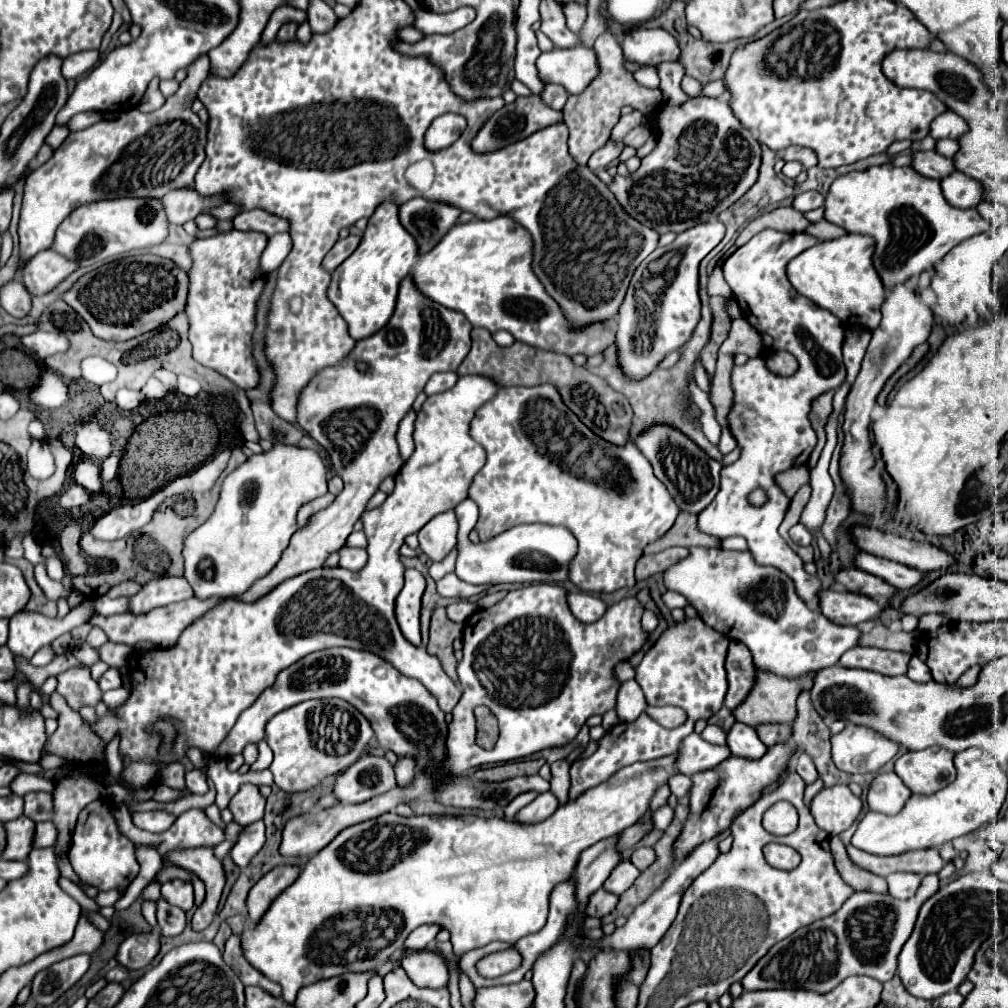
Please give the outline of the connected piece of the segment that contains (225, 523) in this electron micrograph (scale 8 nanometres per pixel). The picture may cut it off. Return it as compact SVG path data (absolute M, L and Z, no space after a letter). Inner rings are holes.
M275 444L273 450L251 456L245 464L241 464L235 472L231 472L221 488L221 498L217 502L215 512L211 518L193 530L183 548L185 558L185 578L191 584L195 598L209 600L209 598L231 598L241 596L251 588L251 584L265 576L281 558L281 552L287 548L289 538L297 530L297 510L301 504L319 498L327 492L327 466L319 458L315 450L299 448L299 446L287 446L287 444ZM203 560L211 560L211 576L205 576L205 568L201 568Z

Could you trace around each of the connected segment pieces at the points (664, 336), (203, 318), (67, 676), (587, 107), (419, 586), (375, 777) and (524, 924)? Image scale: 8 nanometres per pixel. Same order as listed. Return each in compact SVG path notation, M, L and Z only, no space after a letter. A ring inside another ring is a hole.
M717 218L693 226L677 234L675 242L669 246L657 248L637 268L619 308L619 330L615 338L619 364L623 364L623 372L627 372L631 380L643 380L643 376L649 376L669 352L679 350L691 340L693 330L701 320L699 264L723 236L725 226Z
M229 230L219 232L209 238L199 238L191 244L193 254L193 268L189 270L191 288L187 300L187 316L191 322L191 344L193 344L193 358L203 364L205 368L217 370L239 388L257 388L261 382L261 374L257 370L257 362L251 354L251 338L255 332L255 314L257 314L257 300L267 284L267 278L261 270L261 254L267 246L267 236L263 232L241 232Z
M79 662L79 666L73 666L57 676L55 692L61 694L73 710L81 710L83 706L95 708L103 700L103 692L97 686L99 684L91 678L89 666Z
M605 30L603 36L597 38L595 42L595 52L599 60L599 76L591 82L591 86L579 94L579 96L569 96L565 108L563 108L563 120L569 128L569 154L577 164L587 164L589 156L599 150L611 136L611 128L619 120L619 112L623 106L637 108L643 114L649 114L657 110L663 102L661 90L659 88L645 88L641 86L629 70L623 66L623 52L621 46L617 44L617 38L611 34L611 30Z
M405 570L405 586L397 596L395 602L395 616L403 636L419 646L421 632L419 632L419 616L421 616L421 598L427 588L427 582L419 570Z
M363 754L355 764L335 776L333 794L341 804L361 804L383 792L397 788L395 774L387 758Z
M671 754L671 756L663 756L659 760L635 762L631 766L625 766L619 772L615 772L607 782L603 782L603 784L583 792L583 796L579 796L573 802L567 802L567 804L559 806L547 820L543 820L539 824L515 824L515 822L507 822L503 818L483 820L483 818L473 818L473 816L467 816L467 818L459 818L459 816L411 816L411 818L403 818L403 816L395 814L395 812L387 812L383 816L377 816L375 820L367 820L363 824L355 824L355 828L345 828L343 832L339 832L339 836L335 836L335 840L331 840L331 844L327 844L327 848L323 848L323 852L317 852L313 858L307 860L305 868L299 874L299 878L287 888L287 892L283 892L279 898L273 900L271 908L265 912L261 922L251 926L249 930L245 930L241 934L245 958L261 974L265 974L273 982L281 984L283 1000L293 1004L295 998L297 998L297 992L303 986L315 984L319 980L327 980L331 976L339 976L343 972L373 972L373 970L377 970L381 964L385 964L389 960L389 956L393 952L403 948L403 940L407 940L407 936L421 924L441 924L443 928L447 928L451 932L451 944L455 960L459 960L465 952L469 952L473 948L479 948L479 946L485 946L485 944L489 944L493 940L515 944L519 938L523 938L527 934L535 934L535 932L539 932L545 926L547 908L549 908L549 894L555 888L555 884L565 882L571 876L571 872L573 872L573 868L577 864L579 854L585 848L597 844L599 840L605 840L611 834L617 834L623 828L635 824L647 812L653 794L663 784L667 784L671 776L679 774L679 770L675 768L677 756L679 754Z

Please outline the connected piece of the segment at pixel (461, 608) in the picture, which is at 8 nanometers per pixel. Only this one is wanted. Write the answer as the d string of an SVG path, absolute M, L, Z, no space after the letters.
M453 602L453 604L447 606L447 616L449 616L449 620L461 624L461 622L465 622L475 610L477 610L477 602Z

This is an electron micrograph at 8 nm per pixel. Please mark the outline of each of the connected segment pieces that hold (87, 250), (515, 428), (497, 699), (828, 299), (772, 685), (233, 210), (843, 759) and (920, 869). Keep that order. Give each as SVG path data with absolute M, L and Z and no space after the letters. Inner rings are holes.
M115 198L89 202L73 210L57 228L53 250L81 266L93 266L115 254L161 244L169 234L169 220L159 198Z
M541 384L541 386L533 386L533 388L525 388L525 386L499 388L499 392L495 394L495 398L491 398L489 402L485 402L475 412L475 418L471 420L471 438L475 442L479 442L485 448L485 452L487 452L487 464L479 470L479 474L475 476L475 480L473 480L471 488L469 488L469 498L473 498L477 502L477 506L479 506L479 520L475 524L475 530L477 530L479 538L481 538L481 542L491 540L491 538L503 534L505 530L509 530L509 528L513 528L517 524L543 522L543 524L553 524L553 526L565 526L577 538L577 542L579 542L579 550L573 556L571 566L569 566L569 572L571 572L569 574L569 580L577 588L581 588L585 592L615 592L619 588L631 588L631 586L635 586L635 564L637 564L639 556L643 556L643 548L649 542L655 542L663 534L667 534L671 530L671 526L675 524L677 516L679 516L677 504L671 500L671 494L667 492L665 484L653 474L651 464L639 452L639 448L633 442L627 442L623 446L617 446L617 444L611 444L611 442L603 440L601 436L595 436L595 432L591 432L581 420L577 420L575 414L563 404L559 392L551 384Z
M529 584L529 586L523 586L519 590L513 590L509 592L503 600L499 600L495 606L491 608L483 608L479 612L475 612L467 622L465 622L465 630L463 630L463 658L457 666L457 674L459 674L459 680L461 680L461 688L463 688L463 696L459 700L459 704L455 706L453 710L453 722L449 724L449 740L447 740L447 772L451 774L465 774L469 768L475 768L475 766L481 766L481 764L495 764L495 762L509 762L509 760L519 760L519 758L525 758L525 756L531 756L535 752L541 752L545 748L561 748L565 744L569 744L577 734L579 734L579 728L585 724L585 720L593 714L605 714L607 710L613 710L615 704L617 704L617 692L619 692L619 686L621 682L617 680L615 676L615 668L617 664L621 662L627 662L633 654L637 654L643 644L649 640L649 632L643 630L641 626L641 616L645 612L645 606L637 600L637 596L627 596L623 598L621 602L613 604L607 608L605 616L593 624L583 624L579 622L571 610L569 610L569 604L567 604L567 590L559 584ZM477 705L487 706L499 720L499 740L495 744L493 750L483 750L479 748L476 742L476 719L474 716L474 709Z
M845 234L835 240L825 240L799 254L787 266L787 276L799 294L835 314L847 328L861 326L875 330L881 320L881 306L887 298L887 288L879 282L879 274L875 272L873 252L875 240L871 240L871 236Z
M759 672L755 688L733 714L739 722L753 728L757 724L793 724L799 692L799 682Z
M227 202L227 204L223 204L223 206L219 206L219 208L213 208L213 210L207 210L207 212L213 214L217 220L233 220L233 218L241 212L241 208L239 208L237 204Z
M847 724L839 734L831 736L833 762L847 774L867 774L883 768L897 756L899 744L857 724Z
M847 846L847 854L849 860L867 870L873 872L877 876L889 876L893 872L915 872L915 874L929 874L929 872L939 872L945 866L945 860L939 856L937 850L915 850L915 852L907 852L901 856L887 856L887 858L877 858L873 854L861 852L853 846Z

